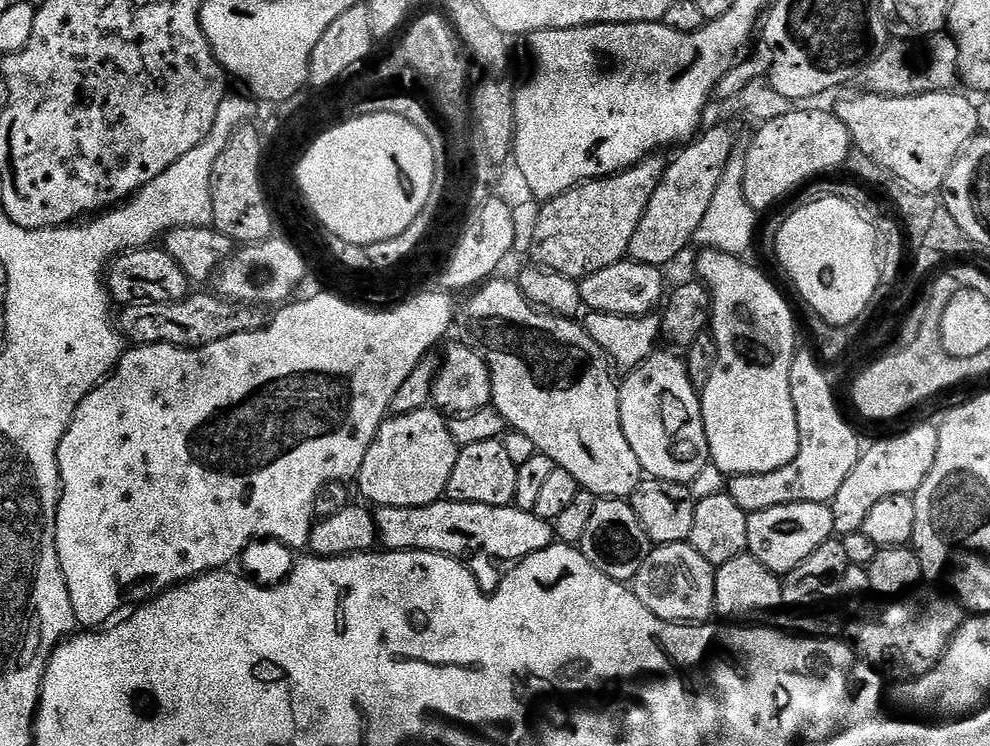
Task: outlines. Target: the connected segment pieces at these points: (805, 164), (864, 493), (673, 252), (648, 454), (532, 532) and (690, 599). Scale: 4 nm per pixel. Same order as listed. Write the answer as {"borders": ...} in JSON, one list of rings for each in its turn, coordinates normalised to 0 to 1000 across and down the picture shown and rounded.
{"borders":[[[[799,147],[788,158],[769,165],[764,173],[764,184],[756,198],[756,205],[749,209],[752,217],[752,239],[745,249],[752,256],[754,271],[765,286],[772,287],[775,279],[780,279],[784,268],[799,260],[803,252],[811,249],[815,241],[828,236],[831,231],[840,231],[843,225],[852,227],[857,217],[857,209],[863,202],[861,182],[855,174],[852,164],[844,157],[843,149],[836,150],[805,150]]],[[[925,568],[906,584],[897,584],[886,595],[881,595],[870,605],[863,630],[859,630],[855,646],[846,655],[846,662],[838,672],[842,709],[849,720],[860,713],[868,713],[875,700],[875,689],[891,668],[899,668],[903,662],[921,665],[935,646],[935,635],[939,635],[939,625],[943,625],[943,614],[947,614],[947,574],[942,568]]],[[[719,172],[716,177],[708,176],[706,181],[702,184],[698,190],[692,192],[690,197],[686,200],[687,204],[683,209],[683,216],[676,218],[671,228],[671,237],[669,244],[665,249],[665,255],[661,255],[661,260],[657,265],[657,271],[653,276],[653,287],[648,287],[648,298],[644,298],[644,308],[640,308],[640,319],[636,319],[636,330],[634,331],[634,343],[639,349],[648,351],[649,354],[656,354],[665,361],[670,361],[671,354],[675,354],[678,349],[683,349],[691,338],[691,331],[696,326],[697,328],[702,323],[703,310],[705,303],[709,303],[709,292],[713,292],[713,282],[717,282],[717,271],[721,271],[721,260],[729,251],[733,241],[733,232],[735,229],[735,217],[740,213],[741,204],[739,204],[739,197],[742,196],[743,188],[739,184],[739,177],[735,172]]],[[[667,469],[654,477],[629,508],[625,511],[628,576],[632,582],[632,592],[636,592],[640,609],[644,609],[644,619],[651,626],[652,634],[660,643],[698,650],[699,645],[709,635],[711,627],[716,625],[717,613],[707,548],[707,525],[697,512],[694,487],[688,479],[686,483],[683,477],[674,477],[670,469]]],[[[445,668],[439,676],[431,676],[425,681],[407,681],[406,678],[390,678],[389,681],[381,680],[378,686],[380,694],[380,717],[383,728],[387,731],[393,740],[417,740],[423,735],[428,740],[445,740],[447,745],[460,745],[462,748],[473,748],[469,745],[481,745],[484,740],[490,740],[493,745],[498,745],[501,751],[513,751],[512,753],[524,753],[532,748],[535,743],[539,743],[543,737],[552,737],[562,724],[562,709],[559,698],[543,694],[540,686],[528,686],[525,681],[514,678],[491,678],[490,676],[472,676],[471,673],[463,673],[462,670],[454,670]]],[[[692,727],[660,733],[655,741],[653,753],[648,753],[644,769],[640,769],[636,787],[644,802],[644,807],[648,807],[648,812],[653,812],[653,818],[657,818],[657,823],[682,836],[709,836],[718,832],[723,819],[723,808],[721,807],[722,779],[723,761],[721,757],[713,753],[713,748],[709,748],[709,743],[705,743],[705,737],[701,737],[698,728]]]]}

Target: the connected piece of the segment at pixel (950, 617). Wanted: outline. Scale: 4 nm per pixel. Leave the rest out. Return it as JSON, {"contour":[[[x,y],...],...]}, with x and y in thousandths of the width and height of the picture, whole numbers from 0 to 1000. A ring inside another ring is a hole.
{"contour":[[[961,798],[917,803],[921,802],[905,802],[890,808],[893,811],[886,820],[867,827],[855,842],[856,857],[865,870],[866,879],[905,914],[935,905],[954,881],[958,862],[976,830],[975,816]]]}

